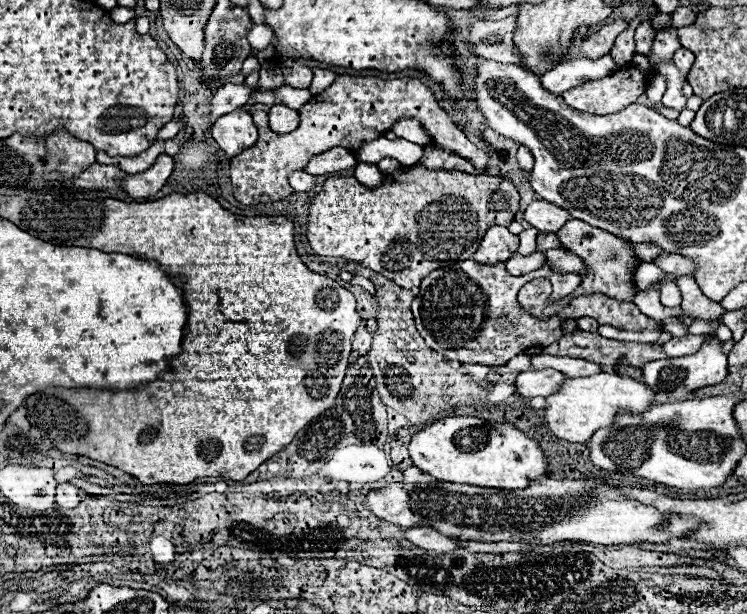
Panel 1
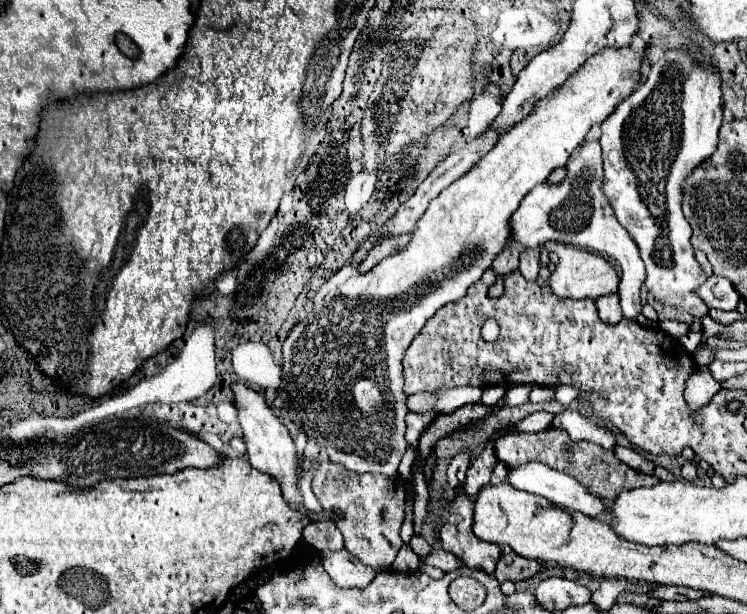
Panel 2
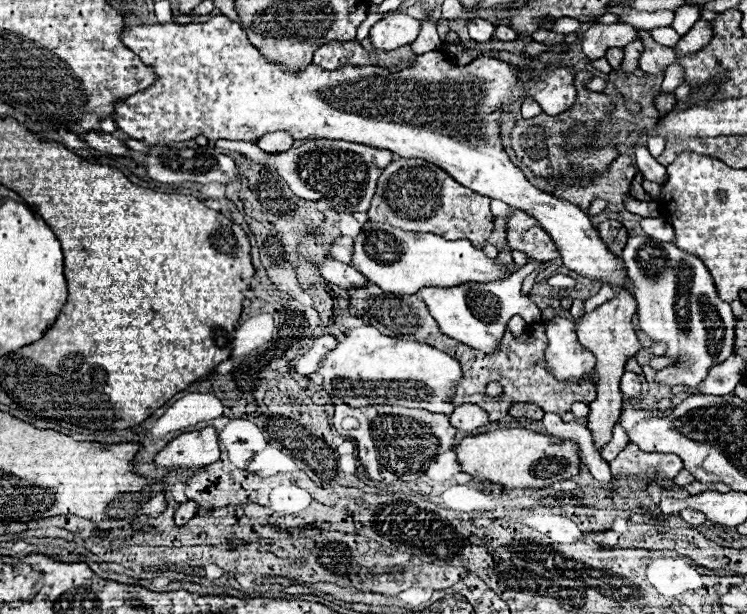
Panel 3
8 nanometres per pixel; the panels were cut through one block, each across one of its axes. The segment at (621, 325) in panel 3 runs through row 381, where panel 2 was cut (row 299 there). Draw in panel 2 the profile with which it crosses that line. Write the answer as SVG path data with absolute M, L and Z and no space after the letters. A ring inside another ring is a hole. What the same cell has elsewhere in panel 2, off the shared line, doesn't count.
M608 294L604 298L598 298L596 300L596 308L598 308L600 320L606 322L606 324L618 324L622 320L620 296L618 294Z

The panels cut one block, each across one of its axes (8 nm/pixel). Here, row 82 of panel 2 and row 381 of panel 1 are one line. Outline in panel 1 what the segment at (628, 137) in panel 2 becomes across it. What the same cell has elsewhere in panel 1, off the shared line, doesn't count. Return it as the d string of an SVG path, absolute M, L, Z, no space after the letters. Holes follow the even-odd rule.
M712 340L704 344L694 356L682 356L682 358L662 358L654 362L646 362L642 366L642 382L656 392L660 400L682 400L686 394L720 384L728 374L726 366L726 354L720 352L720 340Z

